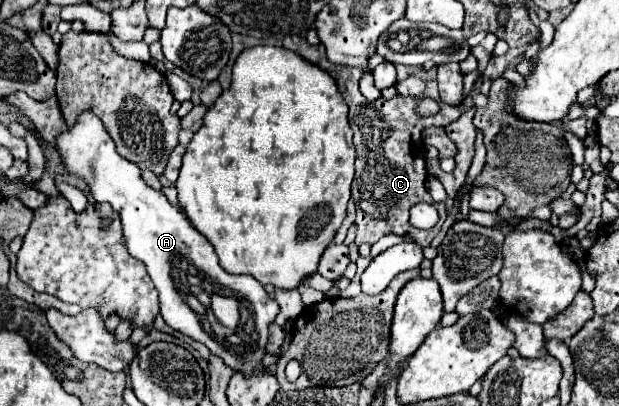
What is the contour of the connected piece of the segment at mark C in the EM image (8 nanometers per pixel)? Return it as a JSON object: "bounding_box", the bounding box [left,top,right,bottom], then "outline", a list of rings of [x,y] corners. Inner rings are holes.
{"bounding_box":[284,36,462,248],"outline":[[[286,36],[284,38],[284,48],[296,52],[304,60],[320,66],[324,72],[328,72],[336,84],[338,90],[342,92],[344,100],[350,106],[350,126],[354,132],[354,144],[356,144],[356,176],[352,182],[352,200],[356,202],[356,224],[358,224],[358,234],[356,234],[356,244],[368,242],[374,244],[386,234],[410,234],[418,242],[418,246],[426,248],[430,246],[432,238],[440,232],[442,222],[446,218],[444,204],[438,202],[436,210],[440,214],[438,224],[432,230],[418,230],[408,222],[408,210],[418,204],[418,202],[430,202],[434,204],[432,196],[426,190],[426,148],[422,142],[422,132],[430,126],[446,126],[454,122],[462,112],[460,108],[448,106],[440,100],[438,96],[438,86],[436,80],[426,82],[426,96],[432,96],[440,104],[438,116],[430,118],[420,118],[414,112],[414,106],[418,98],[404,98],[404,96],[394,96],[392,100],[380,98],[376,102],[366,102],[366,98],[358,90],[358,82],[362,76],[362,70],[354,66],[336,66],[328,62],[324,46],[310,46],[306,38],[302,36]]]}

